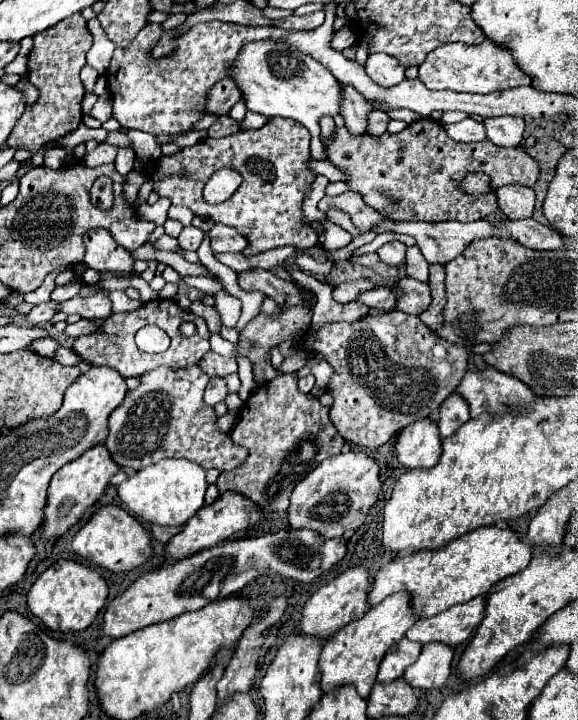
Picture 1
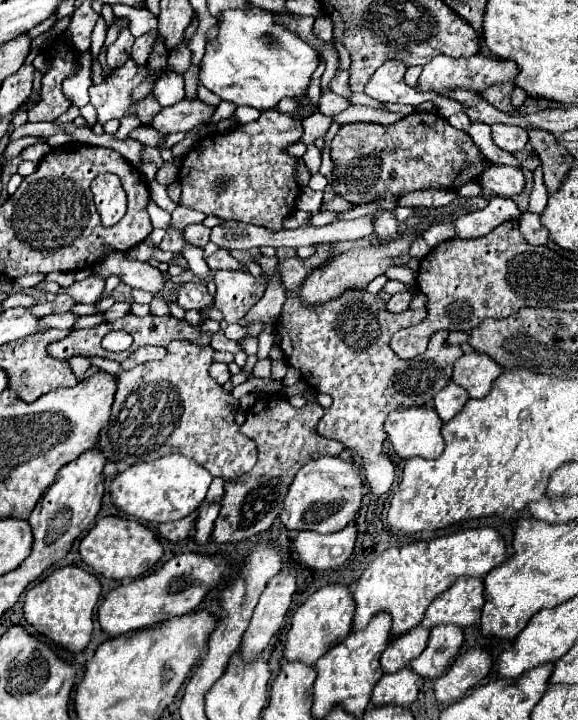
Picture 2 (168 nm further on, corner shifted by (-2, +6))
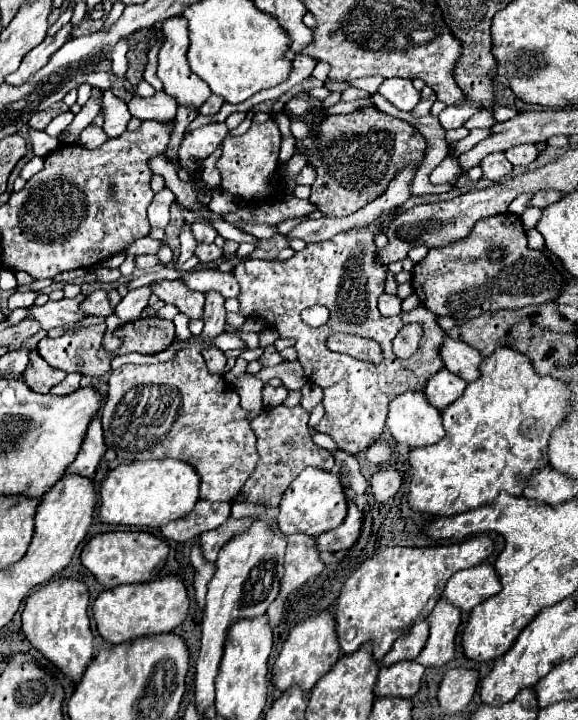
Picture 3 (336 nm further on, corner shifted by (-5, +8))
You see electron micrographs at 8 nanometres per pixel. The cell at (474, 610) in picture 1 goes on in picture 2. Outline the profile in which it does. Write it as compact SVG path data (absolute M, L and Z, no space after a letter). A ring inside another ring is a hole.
M459 578L447 592L437 596L425 614L423 626L433 628L437 624L471 626L479 620L485 604L483 580L481 578Z

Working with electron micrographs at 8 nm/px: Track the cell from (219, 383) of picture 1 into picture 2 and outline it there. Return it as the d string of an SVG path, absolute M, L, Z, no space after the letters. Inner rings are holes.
M213 362L211 368L209 368L209 376L215 378L221 386L231 378L231 374L229 374L229 370L227 370L227 364L223 364L223 362Z

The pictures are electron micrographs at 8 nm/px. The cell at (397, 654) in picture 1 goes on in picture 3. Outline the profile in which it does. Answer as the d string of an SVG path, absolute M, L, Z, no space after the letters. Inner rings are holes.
M422 620L422 622L416 622L406 634L402 634L392 650L382 658L382 664L384 666L392 666L396 662L402 662L402 660L416 660L416 656L422 652L426 640L428 640L428 622Z

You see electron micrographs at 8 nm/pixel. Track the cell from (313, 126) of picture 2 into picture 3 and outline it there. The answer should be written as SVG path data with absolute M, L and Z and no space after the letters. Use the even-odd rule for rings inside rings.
M364 108L344 116L328 116L318 126L316 142L310 134L306 140L298 140L296 146L310 154L308 164L318 172L308 200L314 202L324 216L354 214L378 198L402 166L414 164L420 168L428 152L426 138L412 124L376 108Z

